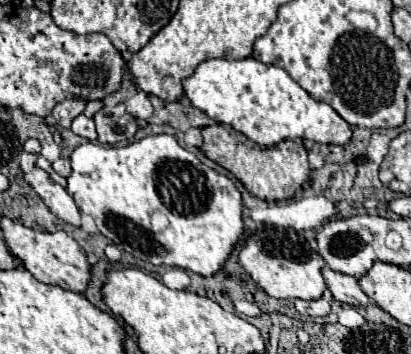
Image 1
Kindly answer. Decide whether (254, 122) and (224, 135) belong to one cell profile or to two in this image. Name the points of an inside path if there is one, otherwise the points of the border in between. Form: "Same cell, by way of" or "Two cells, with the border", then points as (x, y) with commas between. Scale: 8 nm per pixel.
Two cells, with the border (216, 123), (232, 126), (234, 130), (241, 132), (246, 138), (250, 138), (252, 142), (256, 142), (261, 147), (274, 146), (288, 139), (302, 140)

